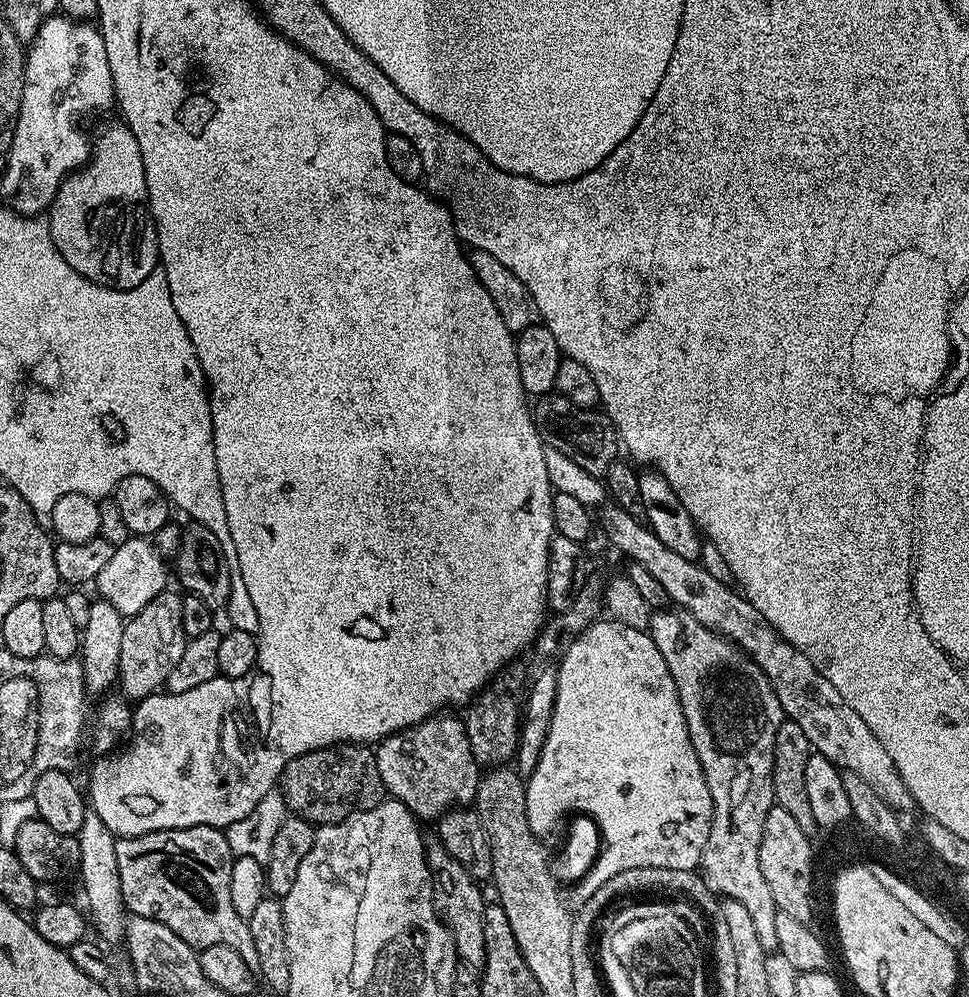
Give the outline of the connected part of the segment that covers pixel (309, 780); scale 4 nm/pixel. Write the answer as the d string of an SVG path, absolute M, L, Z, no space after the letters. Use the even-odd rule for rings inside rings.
M347 742L294 758L284 767L282 791L289 813L309 820L313 826L336 824L361 808L373 808L386 799L375 751Z

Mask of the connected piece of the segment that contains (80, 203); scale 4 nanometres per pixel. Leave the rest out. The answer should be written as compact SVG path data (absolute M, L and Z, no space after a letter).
M117 122L117 124L110 125L109 128L102 129L97 136L94 136L88 163L83 168L73 172L72 175L67 176L62 182L58 194L52 199L52 207L47 213L46 219L48 221L48 232L54 238L54 246L58 246L62 258L66 258L66 262L70 262L70 266L74 266L74 270L78 274L82 274L82 278L86 278L95 284L101 284L103 288L137 288L158 267L160 251L156 245L156 225L152 219L152 213L148 211L146 170L142 166L142 150L138 150L138 142L127 124Z

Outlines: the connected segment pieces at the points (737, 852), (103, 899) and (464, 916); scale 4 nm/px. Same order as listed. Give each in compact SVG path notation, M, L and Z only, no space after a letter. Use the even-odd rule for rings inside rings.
M653 611L649 615L646 631L651 636L654 646L658 646L662 658L666 658L666 666L674 678L674 686L682 702L682 714L686 718L690 742L694 746L694 754L698 754L706 786L710 790L712 825L699 866L699 871L704 872L704 884L708 887L709 893L719 894L723 898L734 898L734 902L742 902L742 906L746 906L746 911L754 922L754 930L758 930L758 942L762 942L765 950L775 949L778 942L778 909L774 902L774 894L770 894L770 886L766 886L766 878L762 878L760 847L766 814L774 807L774 734L778 734L778 726L786 718L782 706L766 674L762 674L760 667L748 655L741 652L732 641L702 626L702 622L698 622L687 612Z
M91 810L85 811L84 821L78 833L80 841L80 867L78 877L84 883L84 896L88 899L87 911L94 923L94 928L100 931L100 937L107 945L121 943L125 937L126 909L122 898L122 882L118 878L118 854L116 853L117 837Z
M435 834L425 835L424 853L426 854L428 870L432 874L432 904L436 907L437 916L444 921L448 933L452 935L457 961L463 967L465 964L468 968L483 969L486 962L486 922L484 921L486 897L480 893L481 885L469 874L466 866L462 866L462 862L458 862L454 858L454 854L450 854L450 850L446 850L446 846L440 841L439 836Z

